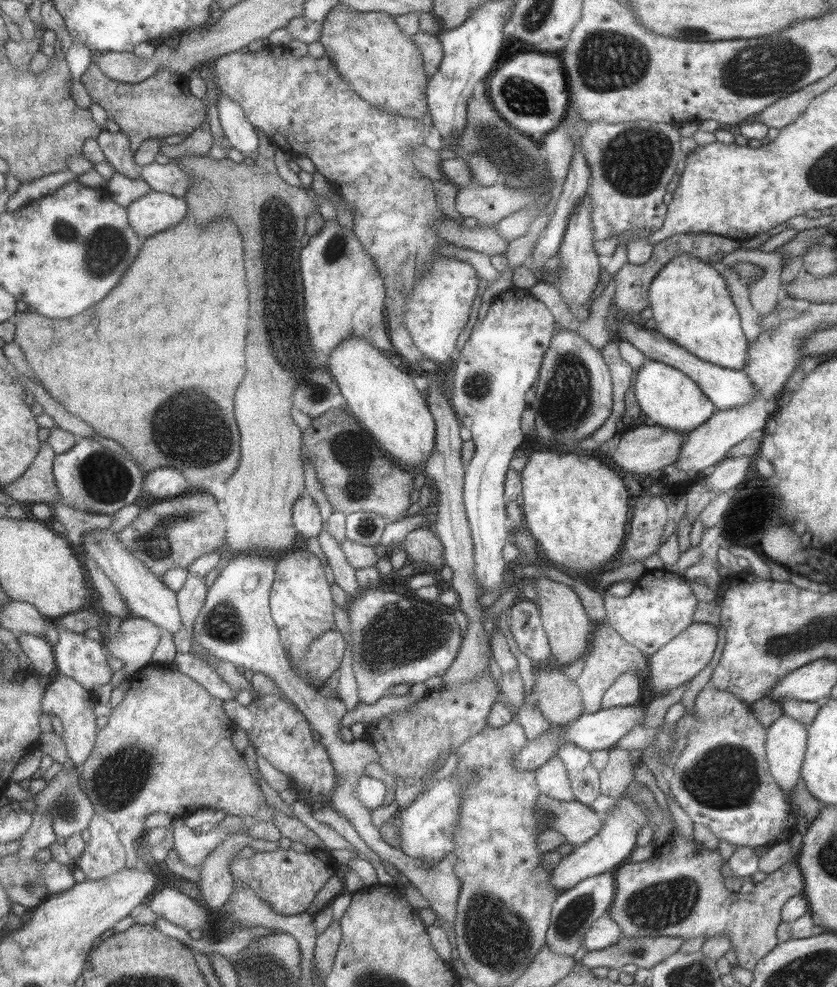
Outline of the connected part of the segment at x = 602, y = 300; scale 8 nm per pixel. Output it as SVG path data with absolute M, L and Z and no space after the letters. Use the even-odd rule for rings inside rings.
M612 276L607 288L592 301L587 318L582 321L580 328L577 330L580 336L600 350L610 340L605 324L615 290L615 279Z

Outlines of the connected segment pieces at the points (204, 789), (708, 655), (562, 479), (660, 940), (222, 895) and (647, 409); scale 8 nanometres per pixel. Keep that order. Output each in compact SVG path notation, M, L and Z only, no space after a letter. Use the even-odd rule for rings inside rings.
M157 663L150 664L136 672L129 683L128 691L124 695L122 702L112 710L108 723L97 731L97 740L92 746L92 754L90 754L82 766L84 768L82 774L86 781L86 792L90 802L93 804L96 812L108 820L116 829L119 839L126 849L126 868L134 869L142 863L137 858L138 853L141 852L139 843L145 840L147 832L145 822L151 814L166 813L174 818L183 819L183 817L194 814L194 812L203 807L212 807L234 816L254 816L261 806L267 806L267 804L260 785L255 781L253 775L250 774L250 770L248 770L248 766L246 766L244 753L239 752L232 745L232 734L234 734L238 725L225 713L221 698L211 695L204 686L200 686L193 678L186 676L183 672L176 671L176 669L168 670L168 666Z
M694 621L688 626L688 629L684 630L684 633L676 636L652 656L648 656L650 684L652 684L654 693L662 694L690 682L712 660L717 644L716 628L706 622Z
M553 450L533 451L521 470L521 484L523 487L525 525L532 536L540 543L546 558L552 566L560 568L578 569L589 574L602 571L614 560L621 550L622 538L626 534L628 522L628 492L624 480L598 458L583 451L560 452Z
M621 935L620 940L608 948L588 951L582 959L582 965L590 969L604 967L620 970L626 965L634 964L638 968L650 970L678 951L684 941L685 938L682 937L644 936L642 938L630 938Z
M234 832L202 862L202 876L198 885L205 902L204 906L209 912L220 912L233 895L235 882L228 868L229 860L240 854L244 846L252 846L252 842L248 842L248 835L244 836L244 832Z
M647 360L640 368L632 388L641 411L654 420L656 425L665 426L688 434L704 424L717 409L702 389L687 374L663 362Z

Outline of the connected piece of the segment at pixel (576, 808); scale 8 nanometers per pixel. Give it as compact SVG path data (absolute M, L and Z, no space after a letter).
M545 794L538 797L535 815L540 830L557 830L566 843L575 847L586 844L604 826L605 818L589 806L574 801L559 801Z

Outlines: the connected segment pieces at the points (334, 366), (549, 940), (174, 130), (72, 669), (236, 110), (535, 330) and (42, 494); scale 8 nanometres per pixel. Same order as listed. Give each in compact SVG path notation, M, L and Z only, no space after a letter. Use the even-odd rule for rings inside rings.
M350 337L339 342L327 356L326 370L336 379L340 392L348 403L348 412L365 428L383 453L396 464L406 468L415 468L418 472L433 451L436 425L424 392L416 389L408 373L392 364L379 348L362 337Z
M627 858L617 868L598 876L591 876L579 882L574 888L559 893L552 909L551 922L545 938L545 944L552 952L566 956L576 954L578 948L585 941L586 933L590 930L592 924L611 908L616 890L615 872L629 860Z
M91 63L80 80L91 96L91 102L100 104L106 110L107 118L128 135L130 150L134 153L148 138L171 137L184 132L191 134L206 119L206 101L196 98L189 91L188 78L172 74L166 68L160 68L146 80L132 84L111 80L96 63Z
M57 625L60 639L53 647L55 666L66 675L94 691L110 683L113 672L107 663L107 652L102 642L90 640L82 633L66 631Z
M219 92L216 104L223 132L232 147L245 155L258 152L259 140L255 126L248 122L244 109L222 92Z
M510 288L494 296L486 317L475 324L452 370L452 406L464 427L472 433L475 453L465 467L463 500L474 541L474 572L482 592L499 591L506 562L503 548L512 537L504 497L506 471L516 450L524 442L520 416L529 406L544 351L557 322L551 310L536 300L528 289Z
M47 441L41 443L40 450L28 470L16 482L1 486L2 492L17 502L58 504L60 495L53 475L56 455Z

